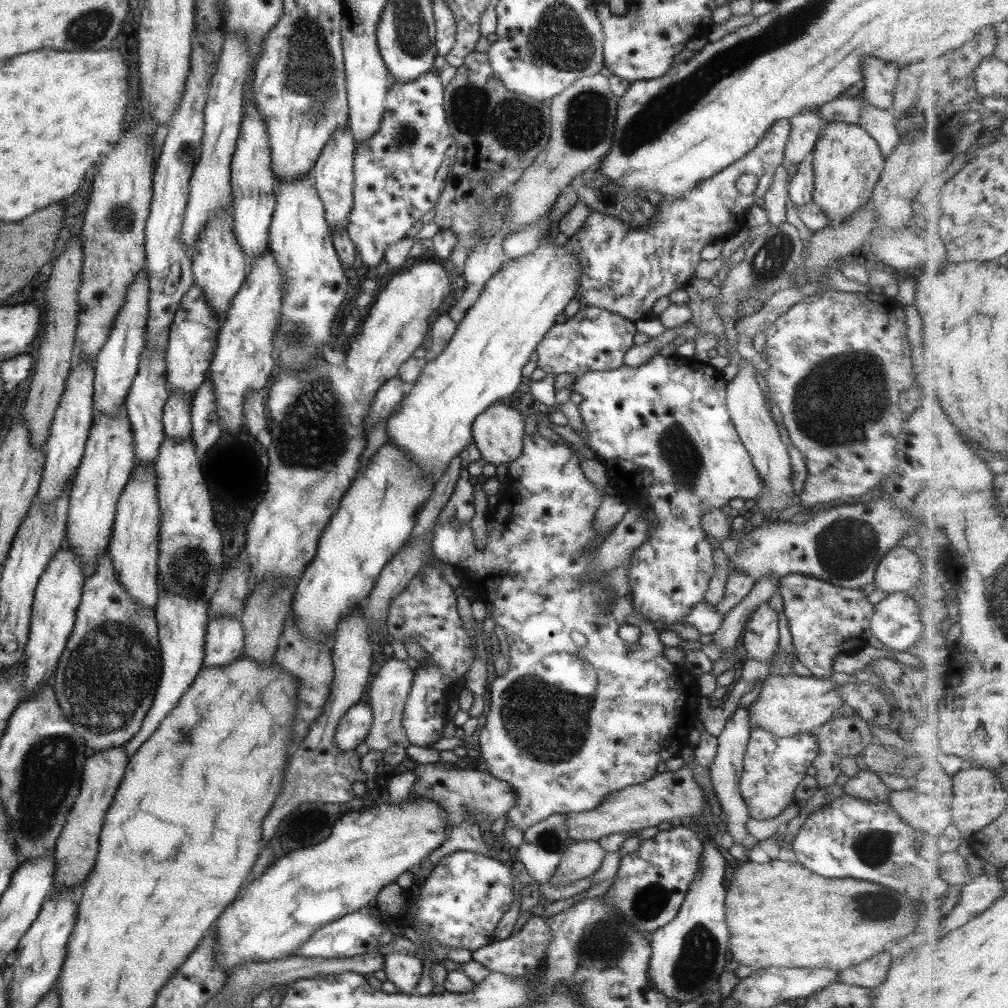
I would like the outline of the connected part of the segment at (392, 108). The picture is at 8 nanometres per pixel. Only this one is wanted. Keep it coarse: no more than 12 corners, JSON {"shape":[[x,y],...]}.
{"shape":[[433,71],[392,82],[356,146],[365,266],[435,206],[455,142]]}

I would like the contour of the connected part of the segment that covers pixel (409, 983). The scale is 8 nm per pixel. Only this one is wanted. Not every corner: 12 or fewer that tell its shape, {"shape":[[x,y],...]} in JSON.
{"shape":[[411,952],[383,955],[382,970],[399,993],[411,994],[421,961]]}

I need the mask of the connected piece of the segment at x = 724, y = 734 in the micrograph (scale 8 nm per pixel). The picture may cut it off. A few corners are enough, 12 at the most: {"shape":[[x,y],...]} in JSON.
{"shape":[[747,706],[737,707],[718,736],[708,766],[710,794],[725,813],[735,845],[756,845],[747,834],[739,790],[748,742]]}

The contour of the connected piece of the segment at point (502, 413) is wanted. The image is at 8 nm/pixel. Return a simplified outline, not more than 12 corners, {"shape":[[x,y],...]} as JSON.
{"shape":[[497,401],[477,414],[471,436],[484,462],[521,454],[521,411]]}

